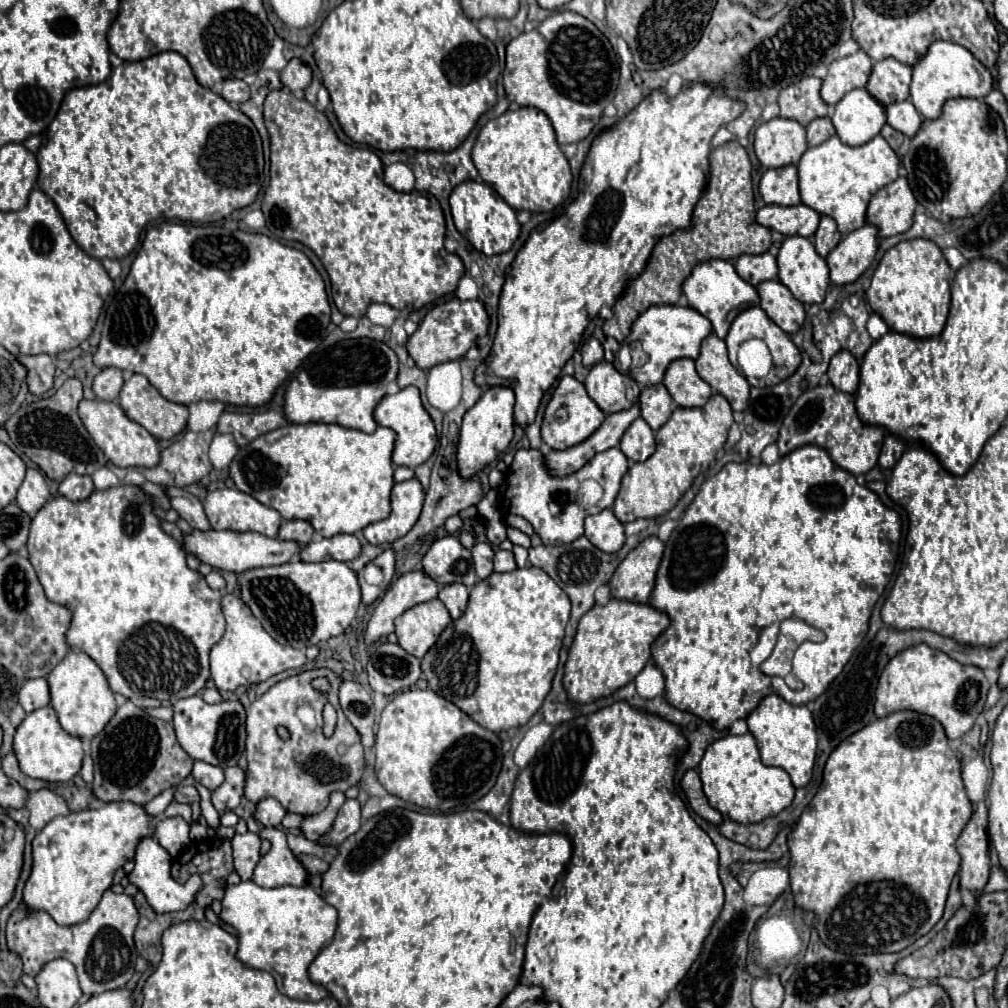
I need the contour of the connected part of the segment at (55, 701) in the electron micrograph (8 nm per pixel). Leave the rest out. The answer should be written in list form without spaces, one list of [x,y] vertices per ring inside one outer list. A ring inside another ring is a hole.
[[[69,650],[69,654],[49,672],[47,682],[51,690],[51,706],[55,708],[63,730],[69,732],[71,736],[79,736],[79,738],[97,736],[107,726],[113,712],[117,710],[115,696],[107,684],[105,674],[81,650]]]

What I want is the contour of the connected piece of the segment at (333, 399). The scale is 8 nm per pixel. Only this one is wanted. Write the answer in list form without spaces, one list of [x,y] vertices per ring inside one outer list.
[[[371,338],[359,340],[341,340],[329,348],[317,348],[311,356],[307,356],[301,368],[293,374],[285,390],[283,414],[293,424],[307,422],[323,422],[323,424],[339,424],[345,428],[355,428],[361,432],[373,432],[377,422],[373,420],[373,408],[385,396],[385,388],[389,382],[397,378],[397,354],[385,344]]]

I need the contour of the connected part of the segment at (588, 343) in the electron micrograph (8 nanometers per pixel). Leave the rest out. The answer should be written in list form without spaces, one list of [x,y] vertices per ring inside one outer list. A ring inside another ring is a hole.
[[[589,338],[581,346],[581,356],[583,356],[583,366],[591,368],[603,360],[603,348],[597,338]]]

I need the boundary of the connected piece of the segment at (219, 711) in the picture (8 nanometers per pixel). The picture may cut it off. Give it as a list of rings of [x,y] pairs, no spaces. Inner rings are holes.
[[[199,694],[179,700],[173,706],[173,726],[177,742],[193,758],[219,768],[229,768],[239,762],[245,750],[245,710],[239,700],[223,700],[219,704],[207,704]]]

